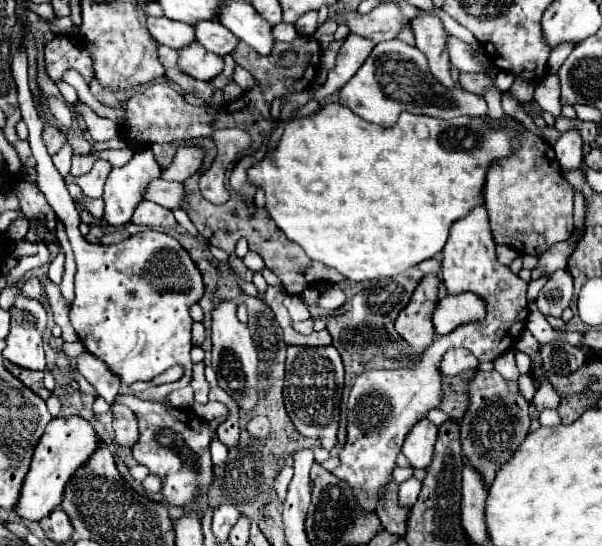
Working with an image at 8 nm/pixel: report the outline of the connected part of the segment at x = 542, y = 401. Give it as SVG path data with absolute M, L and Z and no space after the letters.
M541 379L539 381L539 387L537 387L537 393L533 397L533 403L537 407L537 411L543 411L543 409L557 409L559 405L559 395L557 391L551 387L551 383L547 379Z

